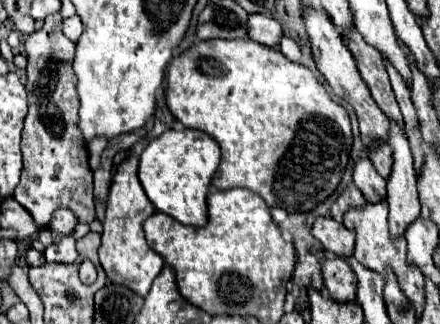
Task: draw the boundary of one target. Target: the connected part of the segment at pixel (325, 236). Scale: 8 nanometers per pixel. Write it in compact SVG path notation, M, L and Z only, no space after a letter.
M330 216L318 218L312 226L312 236L318 238L326 252L338 258L350 258L354 254L354 234L346 230L344 224L332 220Z

